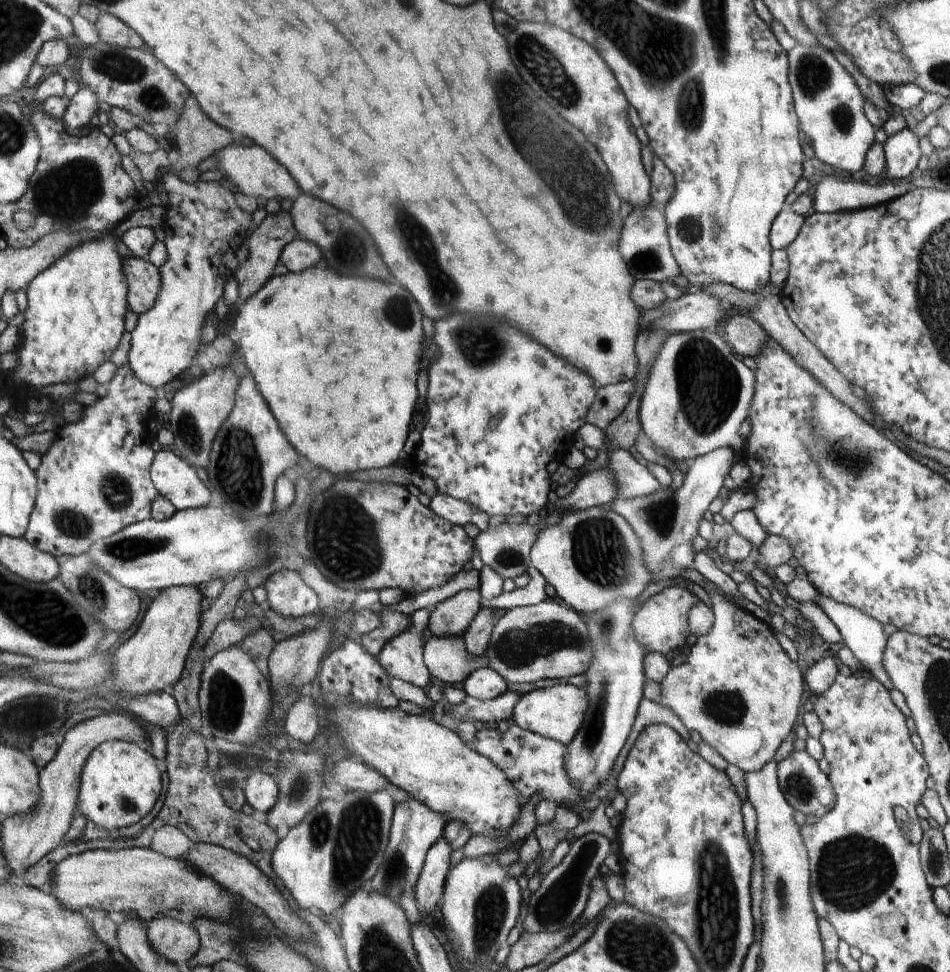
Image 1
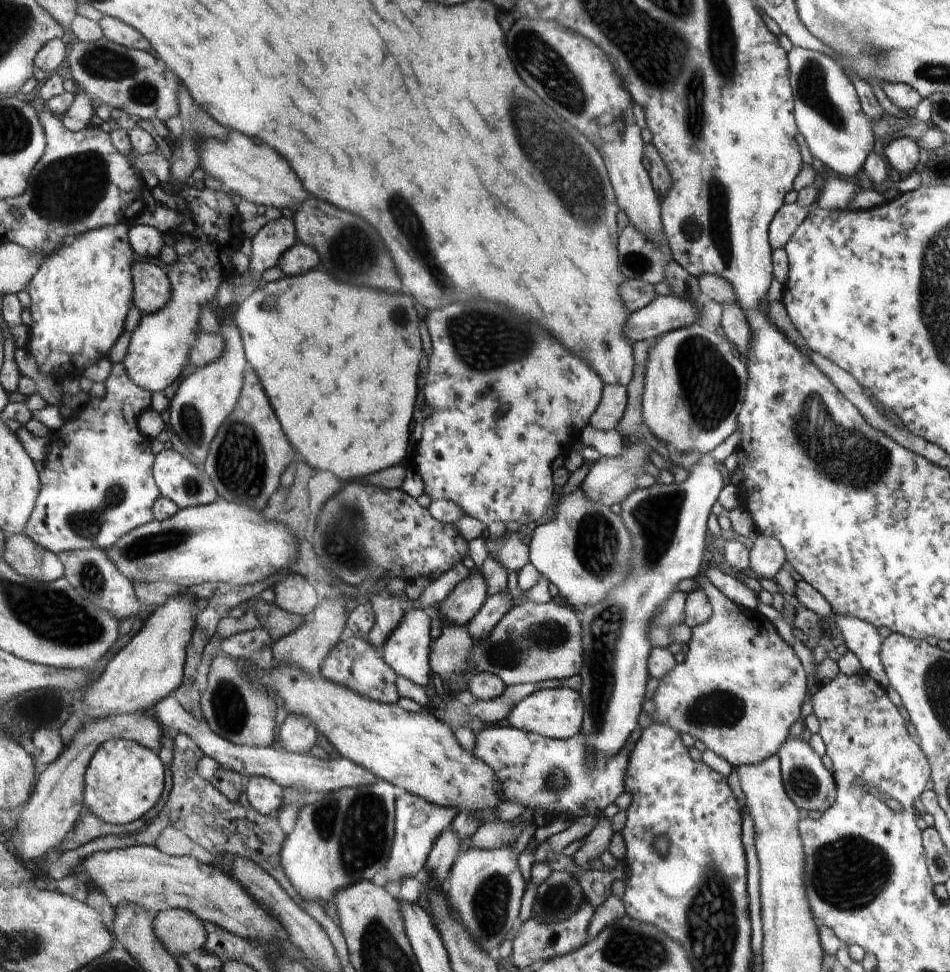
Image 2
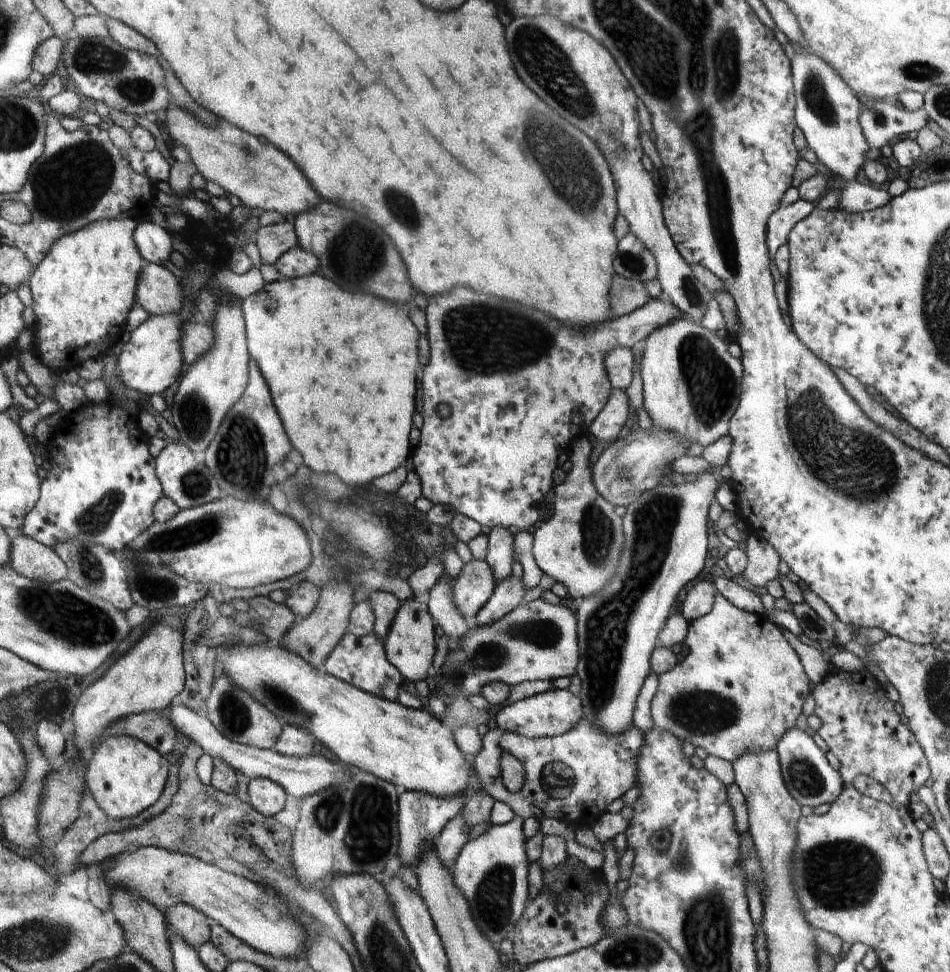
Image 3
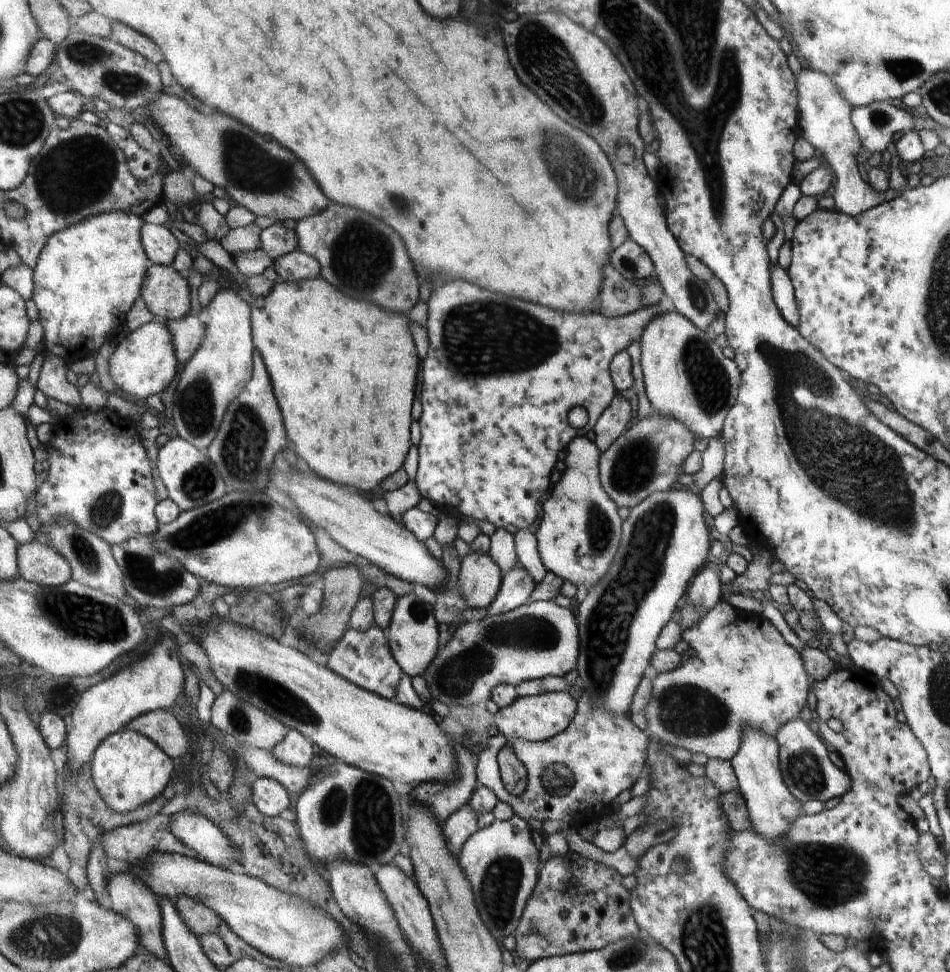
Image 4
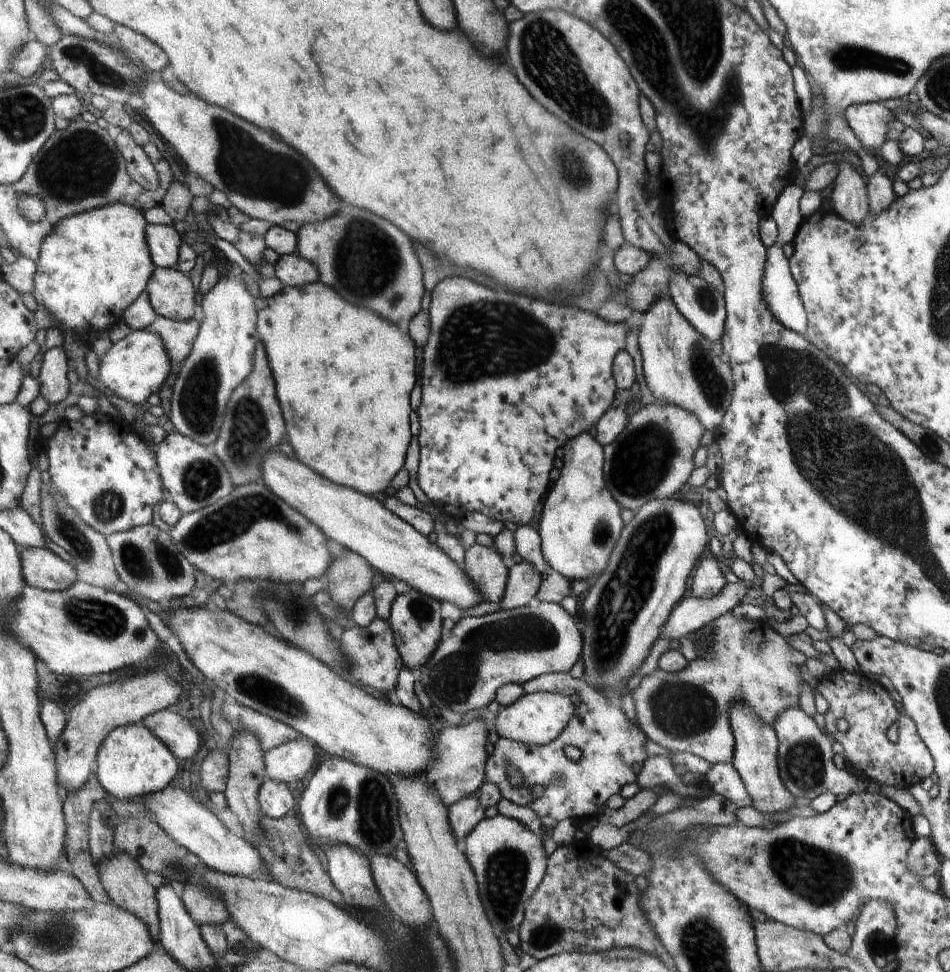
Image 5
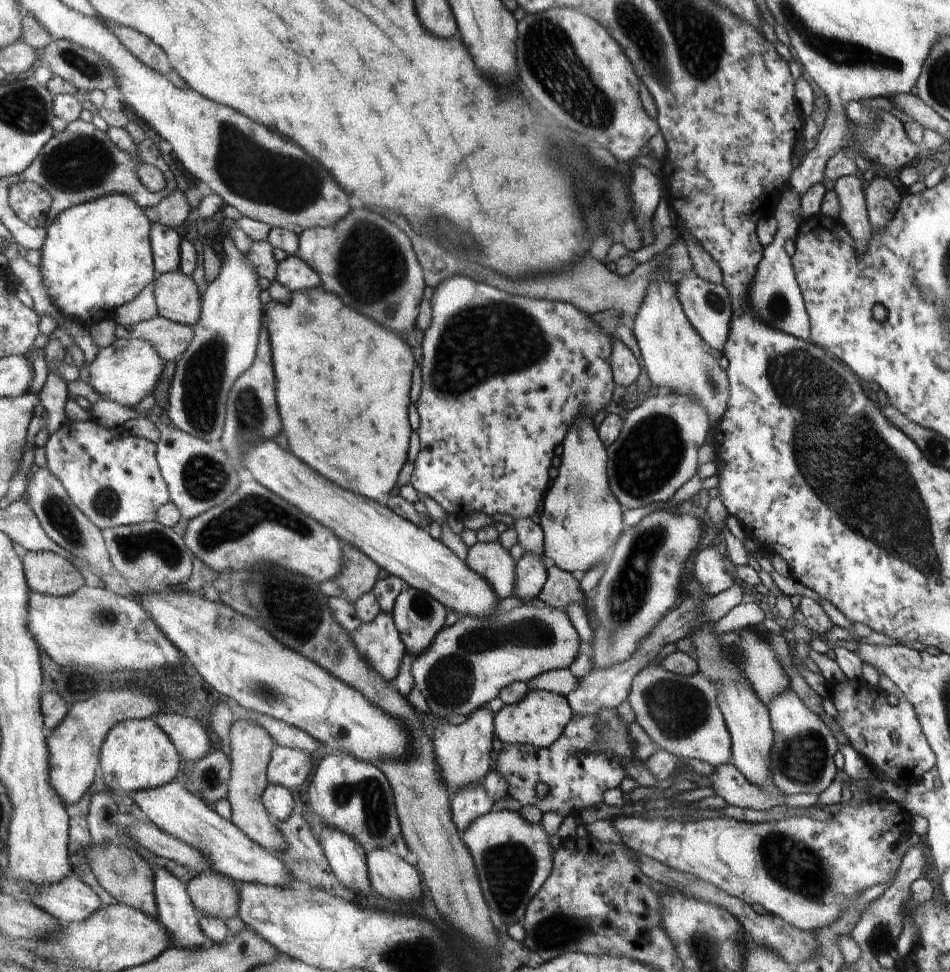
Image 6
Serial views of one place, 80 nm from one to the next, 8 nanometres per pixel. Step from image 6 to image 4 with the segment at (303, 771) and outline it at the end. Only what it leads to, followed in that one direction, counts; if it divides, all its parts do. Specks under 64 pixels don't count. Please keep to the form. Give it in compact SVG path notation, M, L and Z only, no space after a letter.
M296 729L288 730L287 736L271 750L271 753L286 764L299 767L310 765L314 758L312 742Z

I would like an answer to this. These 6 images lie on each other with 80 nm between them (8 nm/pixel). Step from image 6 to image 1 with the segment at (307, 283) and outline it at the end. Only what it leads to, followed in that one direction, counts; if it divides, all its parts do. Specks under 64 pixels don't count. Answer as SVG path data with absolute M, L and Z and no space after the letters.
M297 236L282 252L284 266L297 273L321 265L323 253L316 243Z

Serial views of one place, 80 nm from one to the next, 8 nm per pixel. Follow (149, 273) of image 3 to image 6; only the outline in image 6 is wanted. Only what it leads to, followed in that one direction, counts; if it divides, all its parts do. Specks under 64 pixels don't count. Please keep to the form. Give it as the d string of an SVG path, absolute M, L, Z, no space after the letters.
M175 270L161 274L155 279L153 291L161 317L192 326L199 321L200 294L192 277L184 276L183 271Z

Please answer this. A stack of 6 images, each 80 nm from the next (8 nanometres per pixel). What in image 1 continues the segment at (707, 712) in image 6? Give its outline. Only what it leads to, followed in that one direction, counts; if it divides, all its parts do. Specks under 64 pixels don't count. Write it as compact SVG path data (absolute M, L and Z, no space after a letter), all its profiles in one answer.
M707 591L707 593L712 597L711 609L714 617L712 628L707 635L697 638L695 646L686 649L688 662L672 667L671 672L667 674L667 678L660 683L662 696L660 704L670 708L689 731L696 730L702 737L702 740L708 746L714 748L722 758L725 758L729 765L736 765L745 773L755 773L774 758L774 754L780 748L780 744L784 742L784 738L794 728L796 714L798 714L798 710L801 710L800 698L802 698L802 688L804 688L802 684L804 684L806 679L802 678L802 672L798 670L796 662L790 662L790 656L780 648L780 644L776 640L777 636L774 636L773 628L770 628L768 623L766 623L766 628L764 628L763 619L759 619L754 613L728 602L727 599L718 593L712 593L711 591Z

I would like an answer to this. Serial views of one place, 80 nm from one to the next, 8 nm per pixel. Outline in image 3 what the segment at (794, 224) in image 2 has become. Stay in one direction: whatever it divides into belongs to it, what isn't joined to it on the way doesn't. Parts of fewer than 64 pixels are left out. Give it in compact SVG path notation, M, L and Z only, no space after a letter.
M798 199L794 204L782 207L774 212L771 217L771 225L768 233L768 253L770 254L770 273L774 278L774 282L779 282L782 278L776 262L774 262L774 254L783 245L787 244L787 238L790 231L797 222L804 220L816 204Z

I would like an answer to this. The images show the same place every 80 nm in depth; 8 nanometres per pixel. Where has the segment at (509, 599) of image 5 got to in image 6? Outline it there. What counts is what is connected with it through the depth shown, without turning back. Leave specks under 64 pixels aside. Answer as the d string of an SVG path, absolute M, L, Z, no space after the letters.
M524 553L516 564L516 592L514 597L518 597L524 603L528 603L537 598L547 579L542 557Z

